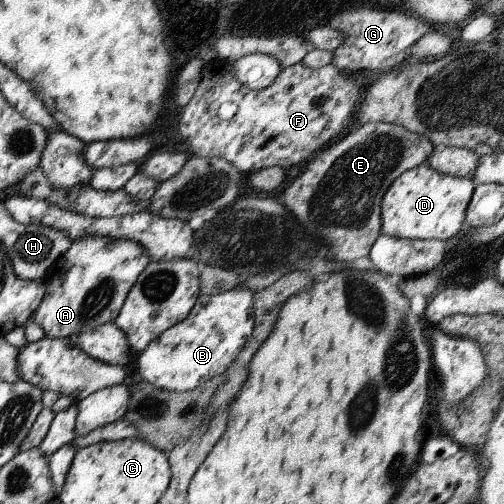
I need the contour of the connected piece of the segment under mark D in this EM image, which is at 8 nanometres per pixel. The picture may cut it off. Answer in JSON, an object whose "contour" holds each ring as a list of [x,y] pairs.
{"contour":[[[426,162],[403,172],[383,195],[381,234],[396,238],[448,240],[462,230],[475,184],[470,177],[436,172]]]}

